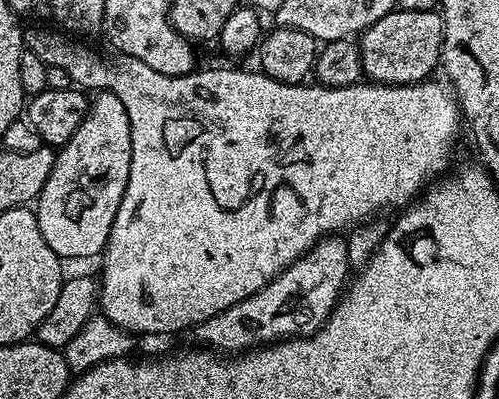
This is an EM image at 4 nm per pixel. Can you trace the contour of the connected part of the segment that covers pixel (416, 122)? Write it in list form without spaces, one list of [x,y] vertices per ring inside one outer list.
[[[42,28],[46,30],[29,30],[24,34],[25,49],[36,52],[36,56],[40,56],[40,60],[44,60],[46,66],[52,68],[64,68],[64,72],[68,72],[71,83],[75,87],[85,88],[90,92],[105,92],[107,94],[115,94],[120,100],[120,104],[124,104],[124,112],[128,112],[128,120],[130,121],[130,131],[132,132],[132,164],[128,172],[128,188],[124,188],[124,200],[120,200],[120,208],[116,212],[116,220],[112,224],[112,232],[106,241],[106,248],[101,255],[102,262],[102,278],[100,277],[100,314],[101,317],[108,319],[112,324],[116,324],[122,330],[129,330],[131,335],[138,334],[174,334],[177,330],[189,331],[191,328],[200,325],[204,320],[208,320],[212,316],[216,316],[220,312],[224,312],[228,308],[232,308],[232,304],[240,304],[240,300],[244,300],[248,296],[252,296],[256,292],[260,292],[260,288],[264,288],[271,282],[273,278],[289,268],[297,258],[302,258],[310,251],[320,239],[327,236],[337,235],[339,232],[349,231],[359,223],[373,219],[381,212],[385,206],[405,207],[407,204],[415,201],[421,195],[423,189],[435,181],[439,176],[447,173],[446,168],[450,164],[450,157],[454,154],[454,141],[458,138],[458,129],[464,126],[464,115],[456,101],[456,95],[449,85],[434,82],[435,80],[427,80],[417,83],[413,86],[383,86],[375,84],[369,80],[359,81],[353,86],[324,86],[321,84],[284,84],[280,80],[272,80],[267,74],[254,70],[201,70],[195,69],[189,74],[181,74],[180,76],[168,76],[164,72],[156,72],[156,68],[152,68],[148,64],[144,64],[144,60],[136,60],[136,56],[128,56],[127,54],[115,53],[114,58],[105,58],[102,54],[97,54],[90,46],[81,46],[78,42],[69,42],[65,38],[65,33],[59,32],[54,28]]]

